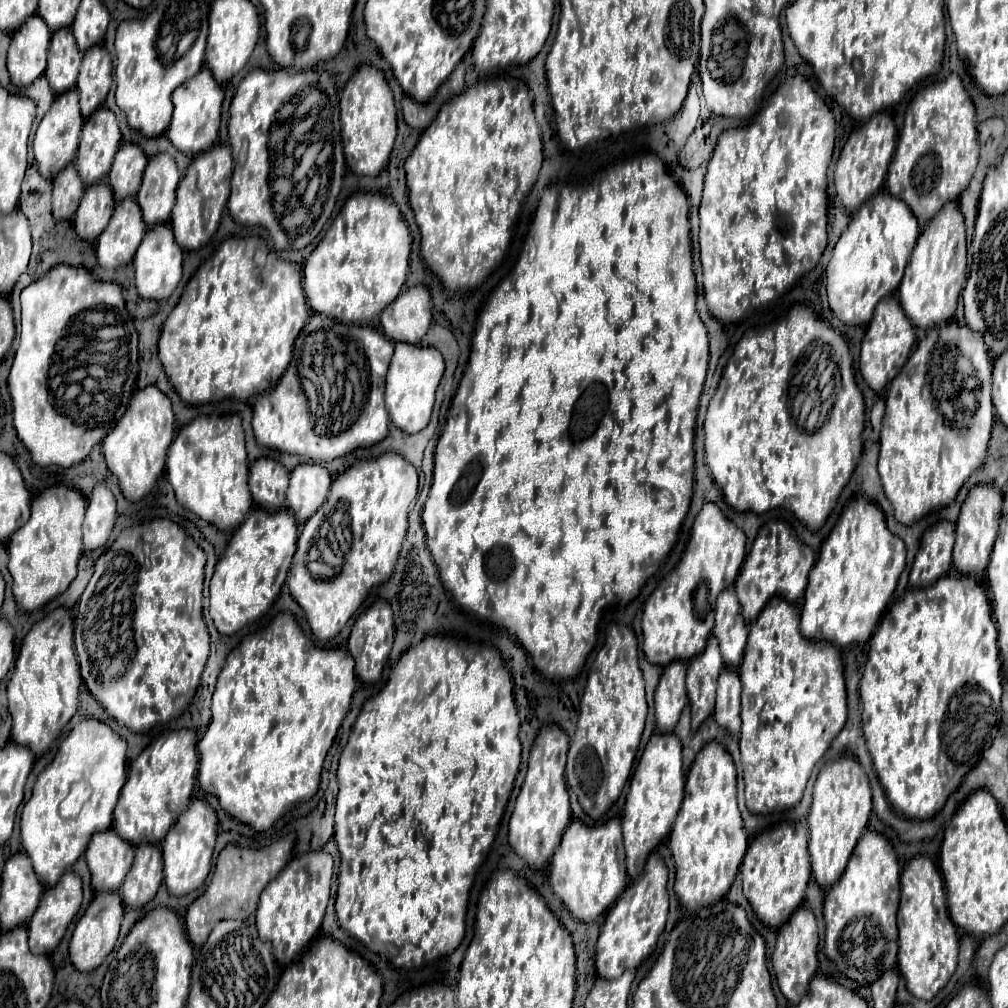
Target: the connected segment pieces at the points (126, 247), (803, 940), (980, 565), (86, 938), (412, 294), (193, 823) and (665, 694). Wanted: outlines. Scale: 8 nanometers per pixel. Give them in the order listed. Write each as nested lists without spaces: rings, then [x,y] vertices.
[[[135,198],[117,202],[113,218],[101,238],[97,238],[97,260],[103,268],[125,266],[133,260],[137,246],[145,236],[145,222],[141,218],[141,206]]]
[[[799,906],[791,914],[789,922],[785,922],[785,926],[781,926],[777,930],[777,944],[775,944],[775,952],[773,952],[771,960],[773,960],[777,984],[791,1004],[801,1002],[801,998],[807,992],[807,984],[817,970],[817,964],[819,964],[817,962],[817,942],[819,942],[817,920],[815,920],[815,914],[811,912],[811,908],[807,908],[807,906]]]
[[[975,484],[963,506],[961,506],[961,514],[957,518],[955,524],[955,534],[957,534],[957,542],[953,548],[953,566],[957,572],[963,574],[975,574],[981,572],[987,564],[989,564],[989,556],[993,550],[993,542],[997,538],[997,530],[999,530],[999,518],[1001,518],[1001,492],[993,490],[993,486],[981,486]]]
[[[95,894],[89,908],[85,914],[79,918],[75,932],[69,942],[69,952],[71,952],[71,962],[75,964],[77,970],[89,972],[97,968],[105,956],[115,948],[115,942],[119,938],[119,928],[123,920],[123,902],[119,894]]]
[[[425,284],[405,288],[381,312],[383,332],[395,342],[417,344],[427,334],[431,320],[431,292]]]
[[[193,798],[191,804],[185,808],[185,814],[181,814],[177,822],[173,822],[173,830],[169,830],[169,834],[161,842],[163,860],[165,860],[165,884],[173,896],[183,896],[203,886],[211,870],[215,838],[217,838],[215,810],[207,802]]]
[[[673,660],[669,666],[663,668],[659,686],[655,690],[655,720],[659,732],[673,732],[681,710],[687,702],[685,690],[685,660]]]

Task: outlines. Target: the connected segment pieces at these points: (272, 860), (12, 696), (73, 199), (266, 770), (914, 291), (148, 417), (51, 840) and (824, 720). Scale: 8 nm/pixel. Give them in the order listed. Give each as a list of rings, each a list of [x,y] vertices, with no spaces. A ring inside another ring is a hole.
[[[293,832],[283,836],[281,842],[275,842],[269,848],[259,848],[259,850],[227,844],[217,858],[215,872],[213,872],[213,878],[211,878],[207,890],[187,908],[185,926],[187,926],[189,940],[193,944],[201,946],[217,922],[227,920],[227,918],[247,920],[249,914],[253,914],[257,910],[261,890],[279,874],[281,866],[285,866],[291,860],[293,844],[295,844]]]
[[[55,608],[49,616],[33,624],[23,638],[13,676],[7,684],[13,742],[29,746],[37,756],[41,756],[75,714],[79,686],[81,674],[73,650],[73,620],[67,608]]]
[[[73,164],[65,166],[65,170],[53,178],[53,216],[57,220],[73,218],[83,192],[85,186],[77,174],[77,168]]]
[[[281,612],[267,627],[251,634],[251,636],[247,636],[237,648],[231,650],[231,654],[225,660],[225,666],[221,668],[221,674],[219,674],[219,680],[217,680],[217,688],[215,688],[215,694],[213,694],[213,702],[211,702],[211,722],[207,726],[205,736],[197,744],[197,750],[199,750],[199,756],[201,756],[199,786],[203,788],[203,792],[215,794],[219,798],[223,810],[229,816],[253,826],[255,830],[271,828],[275,824],[275,820],[279,820],[287,812],[287,808],[291,804],[309,800],[317,792],[325,756],[327,756],[327,752],[329,752],[329,748],[331,748],[331,744],[333,744],[333,740],[337,736],[337,730],[339,730],[345,714],[349,712],[351,696],[355,692],[355,684],[357,684],[357,678],[355,678],[355,670],[353,670],[353,656],[347,650],[341,650],[341,648],[315,648],[307,640],[307,636],[301,632],[301,628],[295,622],[295,618],[291,614],[287,614],[287,612]]]
[[[947,202],[943,210],[937,212],[921,238],[917,238],[917,246],[909,258],[909,266],[905,268],[901,286],[897,290],[899,302],[905,314],[913,320],[913,324],[921,330],[933,328],[945,320],[951,320],[957,308],[957,298],[965,282],[967,272],[967,248],[965,248],[965,220],[957,202]]]
[[[147,386],[133,392],[129,410],[117,422],[117,426],[103,438],[103,454],[109,470],[119,478],[121,492],[129,500],[141,500],[155,486],[159,474],[165,468],[167,448],[175,438],[175,418],[169,398],[157,390],[157,386]]]
[[[87,716],[69,732],[53,762],[37,776],[33,794],[21,812],[21,842],[47,886],[55,886],[71,870],[95,832],[113,824],[113,808],[127,780],[125,754],[127,742],[105,722]]]
[[[771,598],[759,618],[751,624],[745,658],[739,666],[743,682],[741,696],[741,762],[745,780],[745,802],[755,814],[779,812],[799,804],[805,784],[817,760],[827,752],[833,738],[847,720],[847,694],[843,680],[843,662],[835,646],[827,642],[809,642],[799,628],[799,608],[783,598]]]

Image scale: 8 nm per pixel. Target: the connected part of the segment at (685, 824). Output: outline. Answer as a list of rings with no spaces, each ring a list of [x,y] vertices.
[[[707,742],[687,774],[685,798],[669,834],[669,848],[677,868],[675,892],[689,910],[721,900],[729,892],[745,856],[747,834],[737,808],[735,778],[733,758],[719,742]]]

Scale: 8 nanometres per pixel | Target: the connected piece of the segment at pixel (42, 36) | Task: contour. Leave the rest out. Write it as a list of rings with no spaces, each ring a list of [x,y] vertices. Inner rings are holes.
[[[39,14],[27,18],[25,24],[13,34],[7,52],[7,68],[15,86],[29,86],[37,76],[43,74],[47,66],[49,40],[51,30],[45,26]]]

